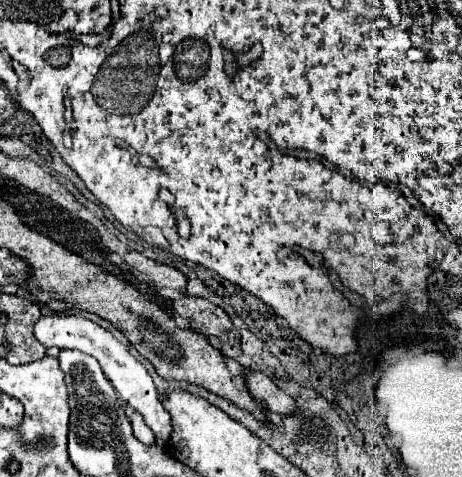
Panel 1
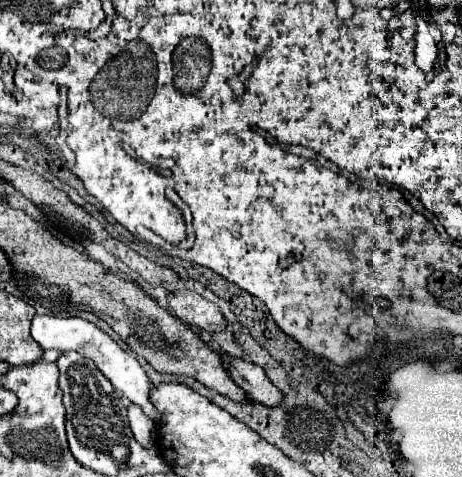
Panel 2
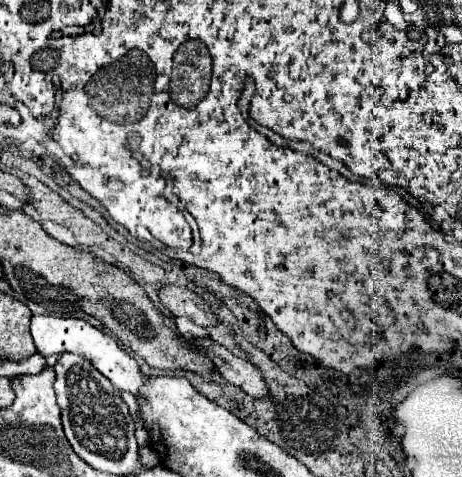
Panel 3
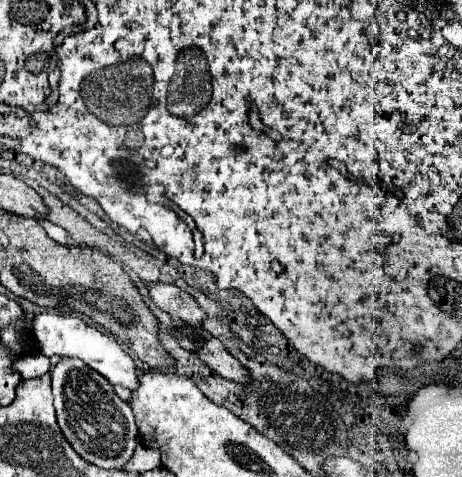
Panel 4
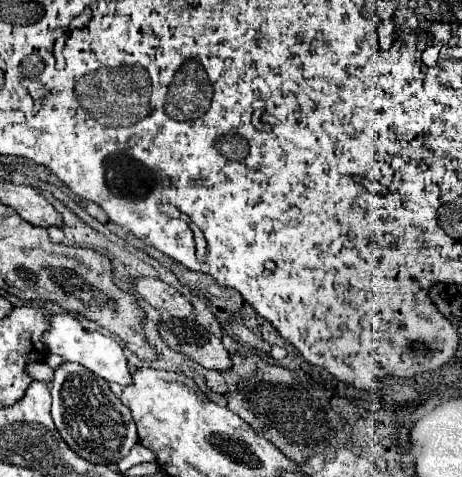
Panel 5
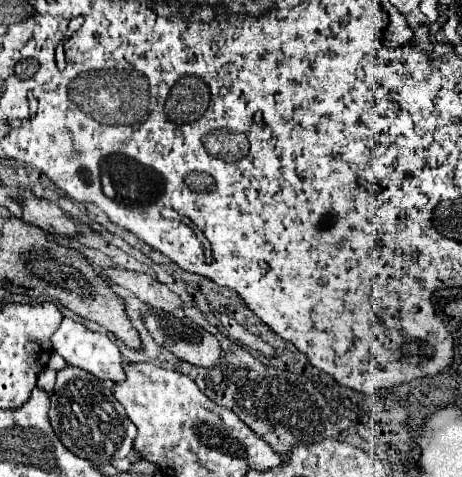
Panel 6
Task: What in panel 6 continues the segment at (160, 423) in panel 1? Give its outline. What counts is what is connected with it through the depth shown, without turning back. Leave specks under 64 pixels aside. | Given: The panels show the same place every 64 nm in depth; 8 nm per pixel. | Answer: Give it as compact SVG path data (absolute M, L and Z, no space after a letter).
M64 318L62 324L58 326L58 330L52 334L52 344L54 344L54 352L60 354L70 366L82 368L82 370L90 372L92 376L108 378L108 380L112 380L112 382L124 378L122 354L120 354L118 346L116 346L106 334L92 332L92 330L86 328L82 322L74 322L74 320L70 320L70 318Z

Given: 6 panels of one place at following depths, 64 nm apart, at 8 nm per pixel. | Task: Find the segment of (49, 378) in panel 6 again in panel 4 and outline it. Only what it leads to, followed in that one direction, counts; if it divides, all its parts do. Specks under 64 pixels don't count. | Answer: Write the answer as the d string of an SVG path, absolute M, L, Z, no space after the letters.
M28 354L16 360L16 370L20 370L24 378L38 378L50 372L50 360L42 354Z

